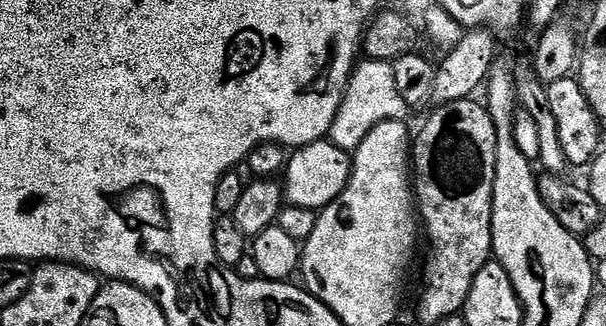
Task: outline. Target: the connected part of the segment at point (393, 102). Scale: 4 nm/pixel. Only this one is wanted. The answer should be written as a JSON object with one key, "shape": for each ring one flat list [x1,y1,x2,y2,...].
{"shape":[[361,60,354,65,353,73,345,86,345,95,337,109,335,120,331,124,327,138,348,152,357,149,357,146,367,136,367,132,379,122,387,120,402,121,410,113,411,107,405,103,403,96,399,96,399,88,395,88,392,61]]}

